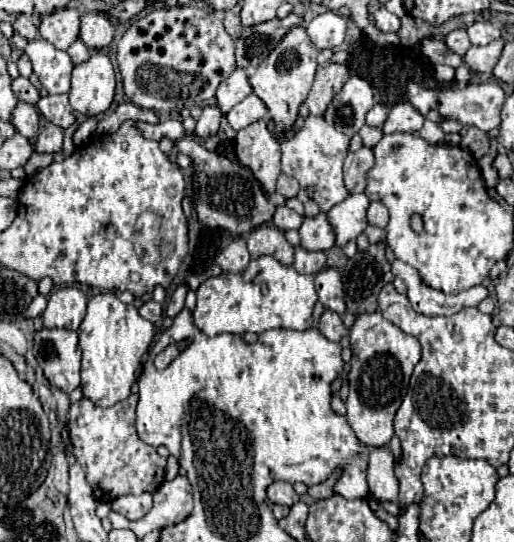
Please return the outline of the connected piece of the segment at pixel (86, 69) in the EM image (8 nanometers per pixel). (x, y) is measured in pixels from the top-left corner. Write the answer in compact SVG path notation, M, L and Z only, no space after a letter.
M94 52L86 62L76 64L72 70L72 88L68 92L70 104L76 112L96 116L106 112L114 98L116 74L114 66L104 52Z

